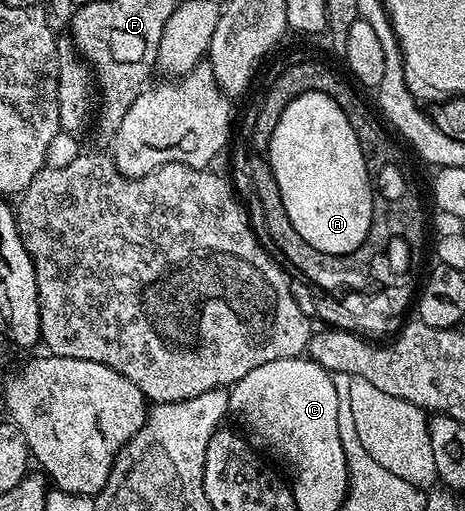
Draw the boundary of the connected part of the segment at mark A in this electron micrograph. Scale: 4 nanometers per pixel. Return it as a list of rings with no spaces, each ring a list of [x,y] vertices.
[[[310,90],[293,98],[281,112],[277,127],[273,127],[265,156],[271,162],[271,170],[277,179],[281,203],[285,203],[285,215],[289,215],[289,223],[297,227],[297,235],[301,235],[309,247],[331,255],[354,254],[355,249],[364,248],[371,230],[376,194],[371,188],[371,177],[367,173],[366,160],[362,157],[361,143],[357,141],[345,113],[329,94]]]

